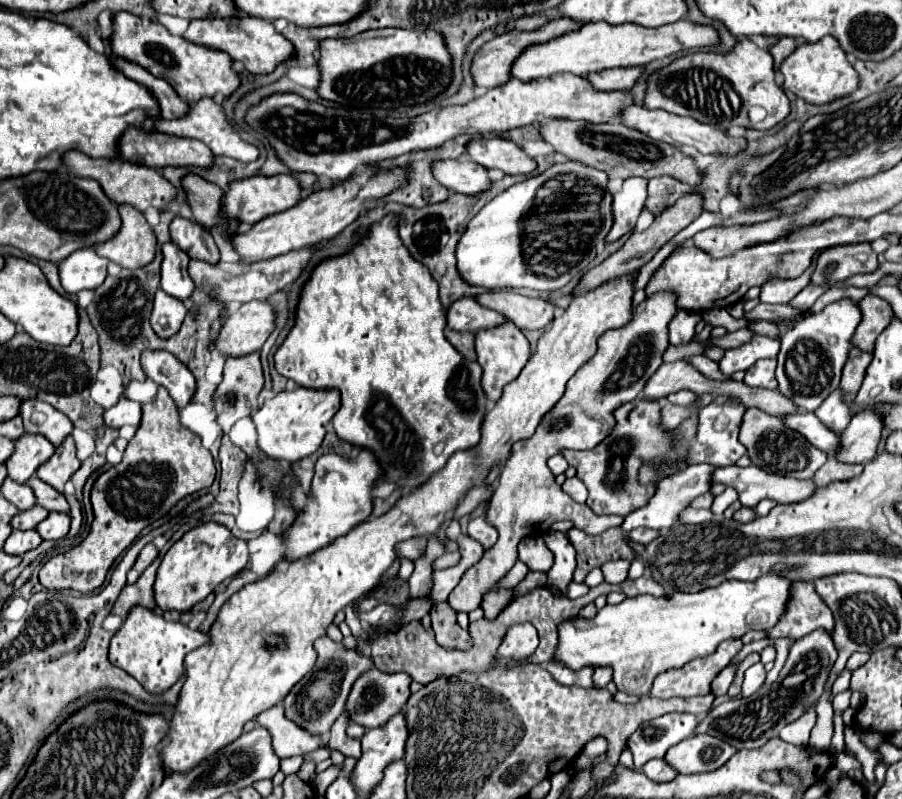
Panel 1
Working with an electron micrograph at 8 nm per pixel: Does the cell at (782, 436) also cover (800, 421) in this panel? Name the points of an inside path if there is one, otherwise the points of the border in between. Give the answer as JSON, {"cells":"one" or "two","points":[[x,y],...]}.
{"cells":"two","points":[[781,418],[787,428],[799,432],[815,448],[819,448],[820,451],[826,452],[829,456]]}

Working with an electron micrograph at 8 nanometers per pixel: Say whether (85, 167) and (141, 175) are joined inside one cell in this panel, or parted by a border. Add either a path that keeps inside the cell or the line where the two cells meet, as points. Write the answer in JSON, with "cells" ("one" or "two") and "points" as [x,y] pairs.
{"cells":"one","points":[[133,172]]}

